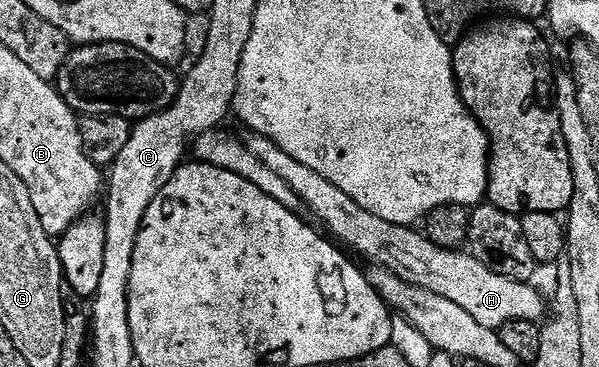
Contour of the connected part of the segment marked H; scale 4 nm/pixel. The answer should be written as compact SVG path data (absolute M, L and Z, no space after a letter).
M248 134L245 142L249 153L253 153L253 157L261 161L261 165L273 169L273 173L277 173L277 177L281 177L281 181L285 181L285 185L289 185L293 193L297 193L300 204L304 208L308 207L327 226L326 234L336 244L342 245L348 252L356 251L361 258L368 259L368 264L381 266L409 285L417 285L421 289L427 289L429 293L435 293L437 297L445 297L446 300L461 305L461 309L465 309L469 317L486 327L498 329L504 327L510 319L524 319L535 323L544 318L545 299L543 301L531 288L533 286L530 282L511 280L491 272L466 250L439 247L414 226L402 227L396 223L381 221L381 217L373 217L373 213L361 209L361 205L357 205L357 201L353 201L349 193L341 193L337 185L325 181L321 173L313 173L309 165L293 161L293 157L285 153L285 149L263 135Z

